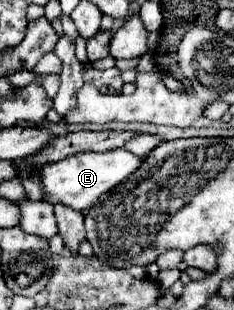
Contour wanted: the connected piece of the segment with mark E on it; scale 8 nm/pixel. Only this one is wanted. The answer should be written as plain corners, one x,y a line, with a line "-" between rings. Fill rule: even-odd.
113,149
105,153
75,153
61,161
47,163
39,169
43,199
51,205
59,203
75,211
87,211
103,193
129,177
129,173
133,173
137,165
141,165
141,159
145,157
137,157
125,149

